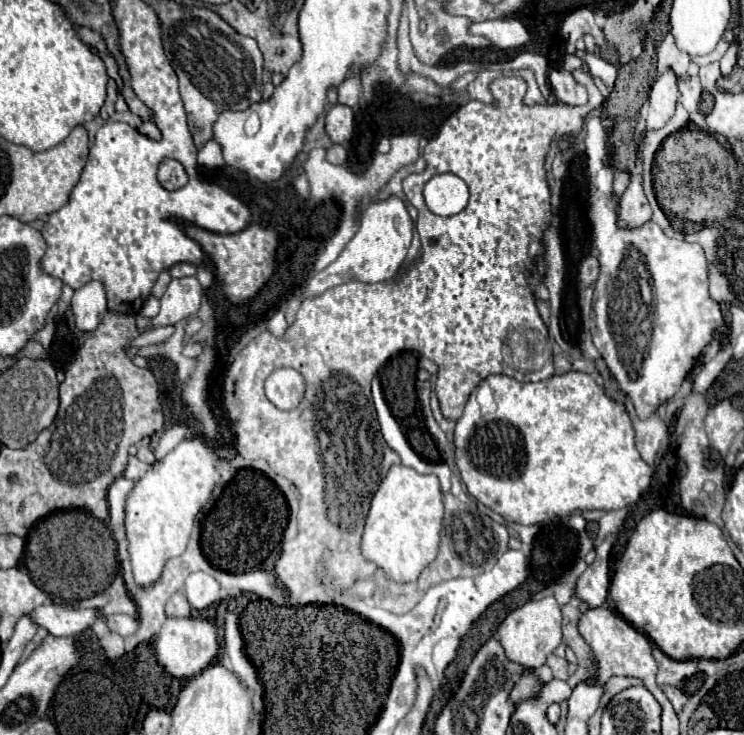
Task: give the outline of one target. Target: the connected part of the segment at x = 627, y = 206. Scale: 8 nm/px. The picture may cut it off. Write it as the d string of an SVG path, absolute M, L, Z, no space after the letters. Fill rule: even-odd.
M634 171L618 205L618 223L620 227L642 227L646 221L650 221L650 217L652 209L642 189L642 175Z

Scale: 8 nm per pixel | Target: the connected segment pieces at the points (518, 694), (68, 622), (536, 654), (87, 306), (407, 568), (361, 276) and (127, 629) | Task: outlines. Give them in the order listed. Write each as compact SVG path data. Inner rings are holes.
M528 673L528 675L522 675L520 681L514 685L514 689L512 689L512 693L510 693L510 699L518 705L518 703L522 703L522 701L528 699L528 697L538 695L538 691L540 691L540 683L536 681L534 675Z
M44 603L38 609L34 609L32 619L44 627L52 635L76 635L94 625L94 621L100 615L100 609L88 607L88 609L72 609L70 605L56 605L56 603Z
M544 597L540 601L526 601L522 607L512 611L498 629L498 641L506 649L506 657L514 663L526 667L540 667L544 665L546 657L562 643L562 615L560 605L554 597Z
M88 281L84 287L74 291L72 297L72 311L76 317L78 329L90 333L98 327L104 313L108 311L108 299L104 291L104 283Z
M392 465L380 483L362 535L362 553L388 573L390 579L416 581L422 569L436 559L442 529L442 491L436 475L422 475L406 465Z
M390 195L388 199L370 203L366 207L366 211L362 213L360 229L354 235L354 239L346 245L346 249L340 253L340 257L334 263L330 263L326 269L322 269L320 273L316 273L312 279L306 281L300 297L302 299L316 297L316 295L324 293L326 289L346 283L350 279L358 279L364 283L380 283L380 281L390 279L408 255L412 231L414 231L414 223L408 215L406 203L400 197Z
M112 615L108 617L108 627L120 635L134 635L138 631L138 619L130 615Z

